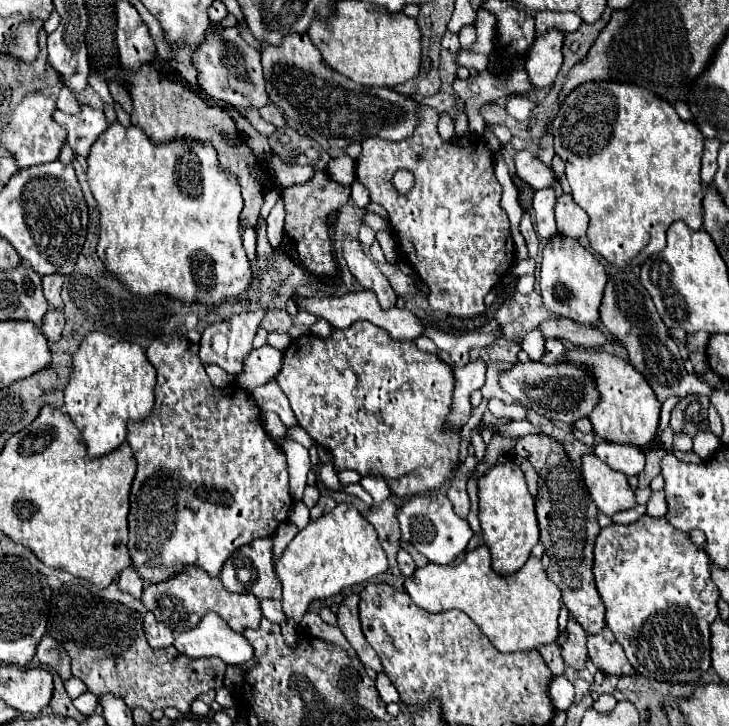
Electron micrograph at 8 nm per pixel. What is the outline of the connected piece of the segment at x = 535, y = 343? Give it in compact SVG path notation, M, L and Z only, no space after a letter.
M533 330L533 332L529 332L529 334L525 336L525 340L523 340L523 344L521 344L521 350L527 352L531 360L541 360L541 356L543 356L545 352L544 345L545 338L541 336L541 332L539 332L539 330Z

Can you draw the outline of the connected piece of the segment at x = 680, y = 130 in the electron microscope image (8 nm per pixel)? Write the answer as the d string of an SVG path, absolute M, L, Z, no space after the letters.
M591 82L585 86L575 88L575 92L571 92L567 96L567 100L563 100L557 118L551 124L551 134L555 136L555 154L561 156L561 160L565 162L565 172L567 172L567 180L571 184L571 196L575 200L577 206L581 206L587 214L589 214L589 228L587 228L587 238L591 248L601 254L607 262L611 262L617 268L627 266L641 250L651 248L651 252L661 252L661 248L666 246L667 228L675 222L675 220L683 220L687 226L691 226L691 230L701 230L703 228L703 192L701 178L699 178L699 168L701 168L701 159L704 148L704 136L699 128L693 122L685 122L679 118L679 114L673 110L673 106L669 106L667 102L659 100L655 94L649 94L645 88L639 86L619 86L615 82Z

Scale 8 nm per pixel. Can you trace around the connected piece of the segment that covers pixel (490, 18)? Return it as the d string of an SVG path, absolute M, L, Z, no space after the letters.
M477 10L477 42L475 52L491 52L491 36L495 36L497 16L489 10Z

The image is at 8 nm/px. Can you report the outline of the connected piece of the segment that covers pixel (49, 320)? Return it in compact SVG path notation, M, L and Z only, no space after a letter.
M51 308L51 310L47 312L47 316L43 318L43 326L41 326L41 330L43 330L45 338L49 340L49 344L55 344L55 342L61 338L61 334L63 334L63 324L65 324L63 312Z

